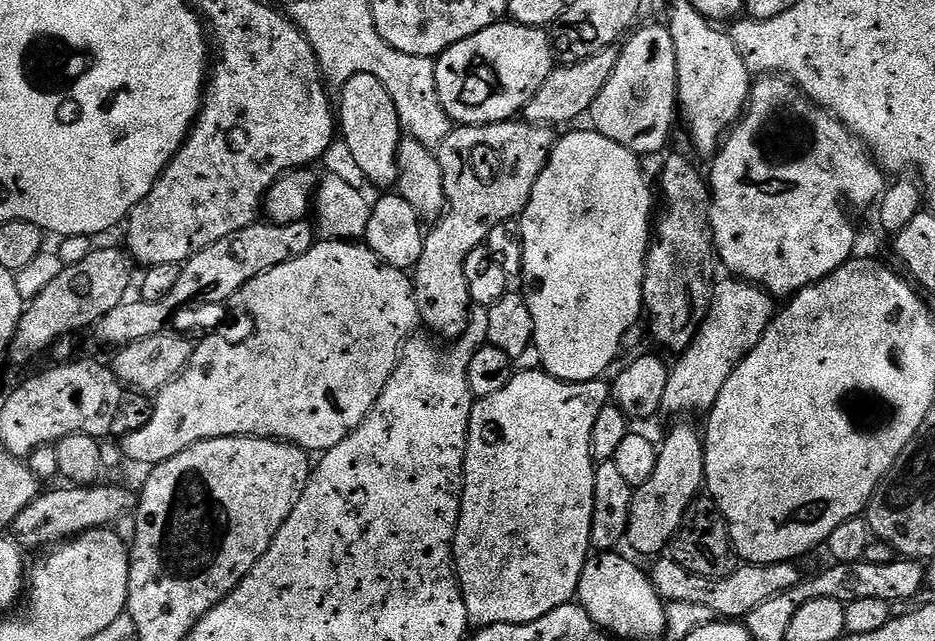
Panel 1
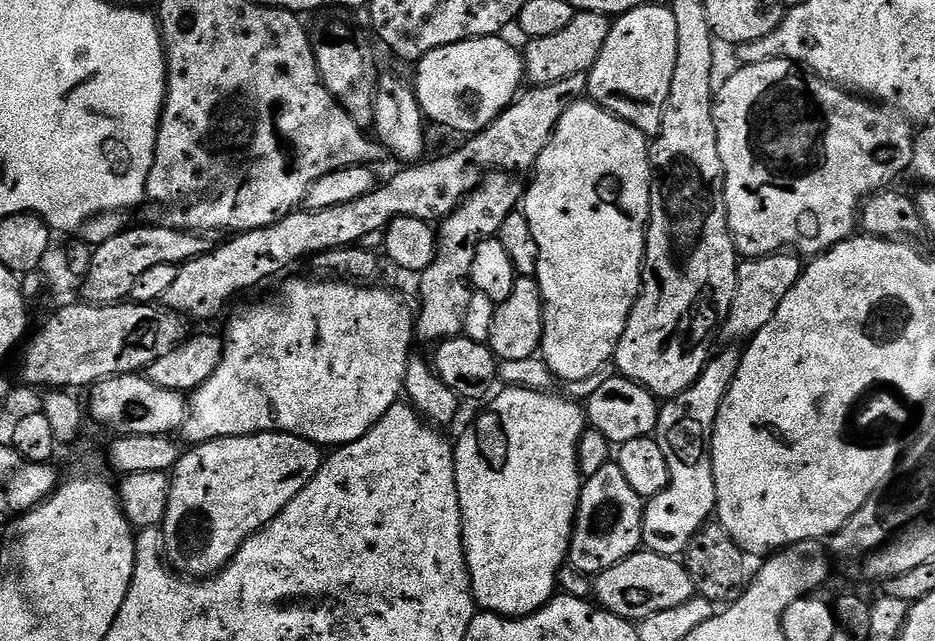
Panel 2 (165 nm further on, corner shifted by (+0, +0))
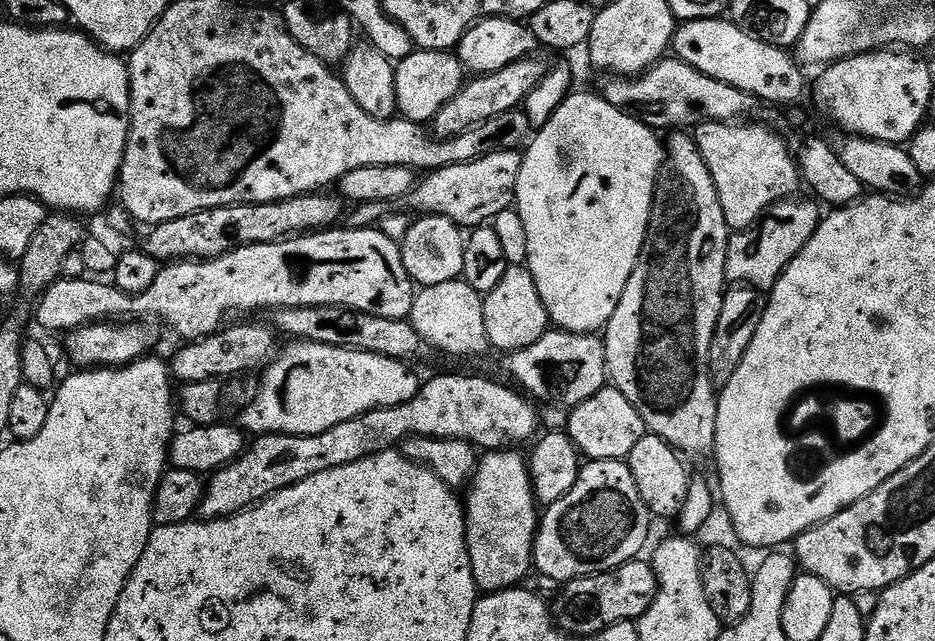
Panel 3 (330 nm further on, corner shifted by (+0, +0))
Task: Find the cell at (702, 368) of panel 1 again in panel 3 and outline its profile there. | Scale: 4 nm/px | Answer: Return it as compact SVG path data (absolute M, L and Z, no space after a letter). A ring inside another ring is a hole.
M789 198L768 207L767 212L749 228L733 231L728 237L726 274L728 280L757 290L770 290L790 262L810 242L822 219L821 205L815 199Z

